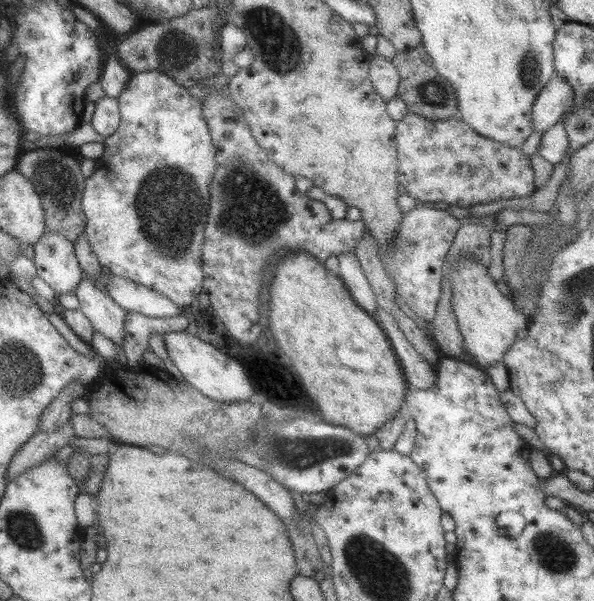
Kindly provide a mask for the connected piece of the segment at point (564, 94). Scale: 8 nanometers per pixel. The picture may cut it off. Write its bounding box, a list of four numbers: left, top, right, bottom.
[530,76,572,133]

